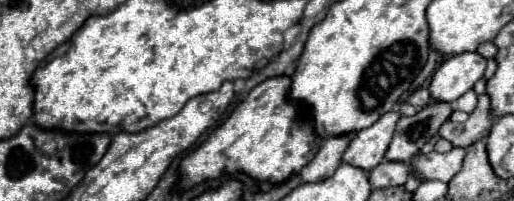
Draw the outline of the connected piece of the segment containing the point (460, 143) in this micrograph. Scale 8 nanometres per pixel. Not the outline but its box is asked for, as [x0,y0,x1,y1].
[440,93,492,147]

